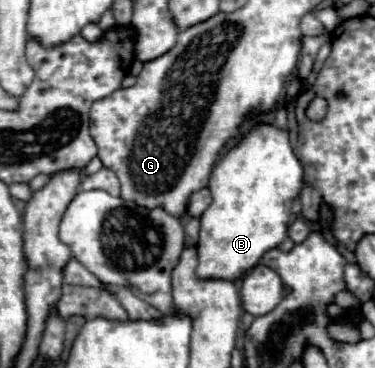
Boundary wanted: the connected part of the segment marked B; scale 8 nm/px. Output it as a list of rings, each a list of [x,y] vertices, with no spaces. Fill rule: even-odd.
[[[270,123],[254,125],[212,169],[210,207],[200,217],[198,277],[236,281],[262,255],[278,247],[288,233],[292,203],[300,195],[304,169],[290,145],[288,129]]]

